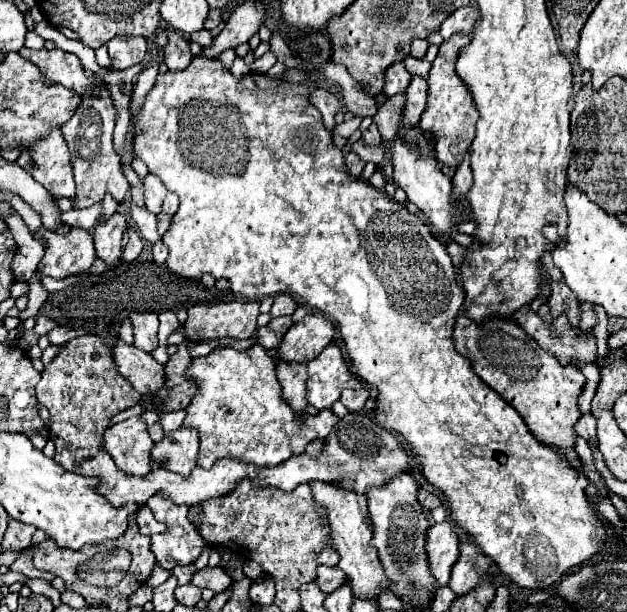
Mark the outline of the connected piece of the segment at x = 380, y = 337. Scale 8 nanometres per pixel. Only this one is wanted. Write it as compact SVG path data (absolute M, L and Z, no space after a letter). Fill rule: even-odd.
M203 57L193 59L191 65L189 65L187 69L183 69L183 71L177 71L177 73L167 71L165 75L157 75L153 89L145 95L145 101L141 103L141 109L139 109L139 113L135 115L135 121L133 121L133 127L131 127L131 155L133 155L135 159L141 159L141 161L147 165L149 173L157 175L157 177L161 179L161 183L163 183L169 191L177 193L177 197L179 197L179 201L181 201L179 211L177 211L177 215L173 217L173 223L171 223L169 231L163 235L163 243L169 247L167 267L169 267L177 277L185 277L185 279L201 279L205 273L213 275L215 279L221 279L221 277L223 277L223 279L229 279L229 281L231 281L231 289L233 289L235 293L247 297L247 299L263 299L263 297L269 297L269 295L281 295L281 293L287 293L287 295L291 295L291 297L303 301L305 305L309 305L311 311L323 313L329 321L333 321L333 323L339 327L339 331L341 331L341 335L343 335L343 339L345 339L345 343L347 343L347 353L349 353L349 359L351 359L351 363L353 363L357 375L359 375L361 379L365 379L369 385L377 387L377 391L379 391L379 395L377 395L377 407L375 407L377 423L379 423L383 429L395 431L395 433L401 437L401 441L403 441L403 445L407 447L407 451L411 451L411 455L415 457L415 465L417 465L419 473L425 477L425 481L427 481L429 485L433 485L433 487L445 497L445 503L447 503L447 507L449 507L449 513L451 513L453 521L455 521L459 527L463 527L463 529L467 531L467 535L469 535L469 537L473 539L473 543L483 551L483 555L491 557L491 559L497 563L497 567L501 569L501 573L505 573L515 585L519 585L519 587L523 587L523 589L529 589L529 591L535 591L535 589L549 589L549 587L557 585L557 583L561 581L561 577L567 575L571 569L583 565L583 563L589 561L593 555L601 553L601 549L603 549L603 545L605 545L605 541L607 541L607 529L605 529L601 517L599 517L599 515L593 511L593 507L587 503L585 489L587 489L587 485L589 485L589 479L587 479L587 477L579 479L579 471L573 469L573 467L567 463L567 457L565 457L563 451L555 449L553 445L545 445L545 443L537 441L537 439L533 437L533 433L527 429L527 425L523 423L523 419L519 417L519 413L517 413L515 409L507 407L507 403L503 403L503 399L501 399L499 395L495 395L495 391L491 391L491 387L487 387L487 385L475 375L475 371L473 371L469 359L463 357L463 355L459 355L459 353L455 351L455 343L453 343L453 327L455 327L455 319L457 319L457 315L459 315L459 311L461 311L461 305L463 305L465 295L463 295L463 289L461 289L459 283L457 283L455 267L453 267L453 263L451 263L451 257L449 257L447 251L445 251L445 245L441 245L441 243L431 235L427 223L425 223L419 215L409 213L405 205L401 205L401 203L389 199L383 191L379 191L379 189L375 189L373 185L369 185L369 183L365 183L365 181L361 181L361 179L355 179L355 177L351 177L351 175L347 173L347 169L345 169L345 165L343 165L343 153L335 147L335 143L333 143L333 139L331 139L331 133L329 133L327 127L323 125L321 113L309 103L309 93L311 93L311 91L313 91L313 83L309 83L309 85L299 85L299 83L289 83L289 81L283 81L283 79L271 79L271 77L261 75L261 73L249 73L249 75L245 75L245 77L241 77L241 79L235 79L235 77L231 75L231 71L225 71L225 69L223 69L223 65L221 65L219 59L203 59ZM497 455L505 455L507 461L501 465L501 463L497 461Z

